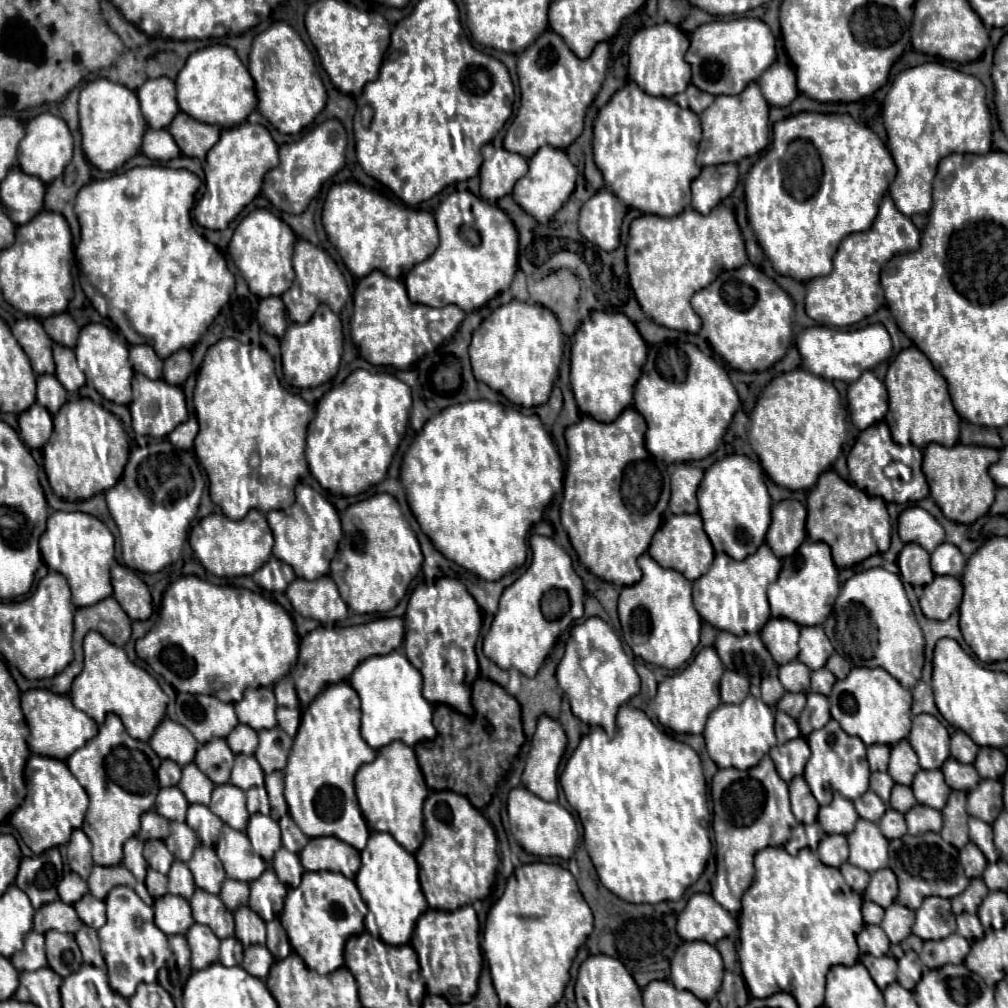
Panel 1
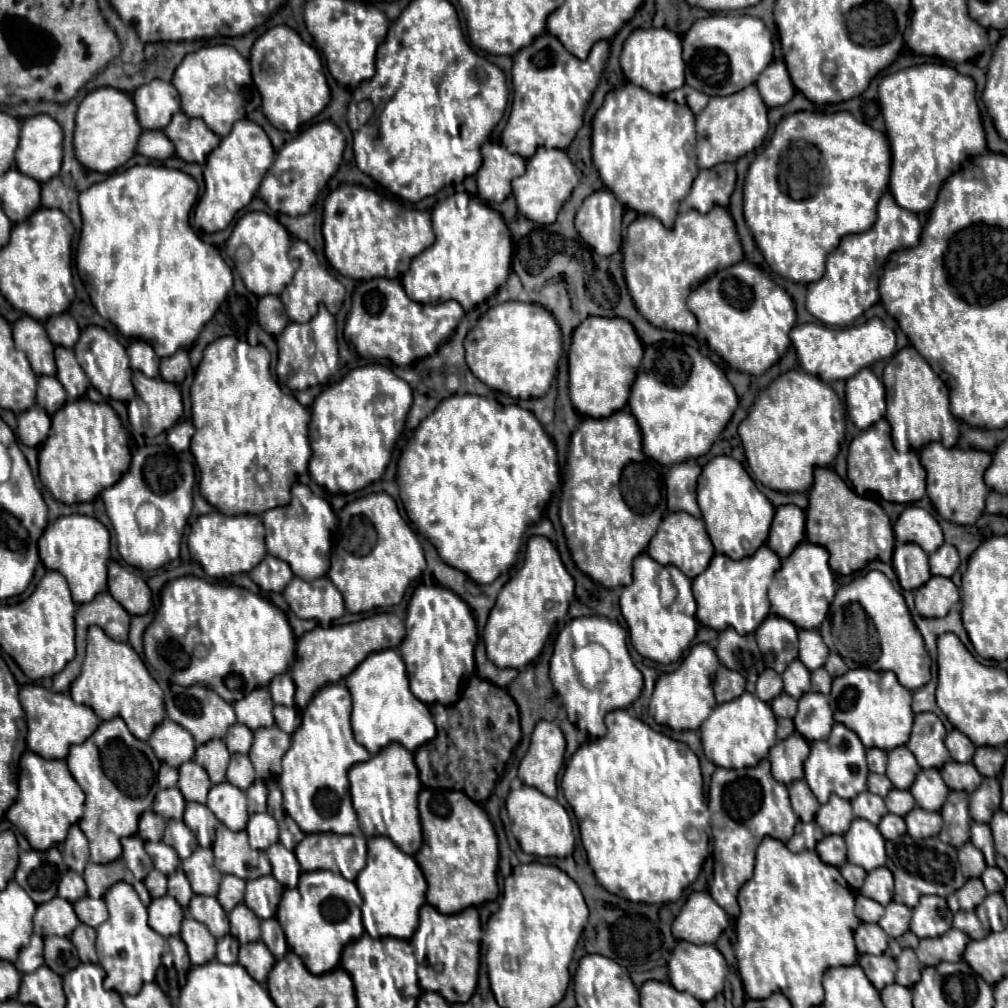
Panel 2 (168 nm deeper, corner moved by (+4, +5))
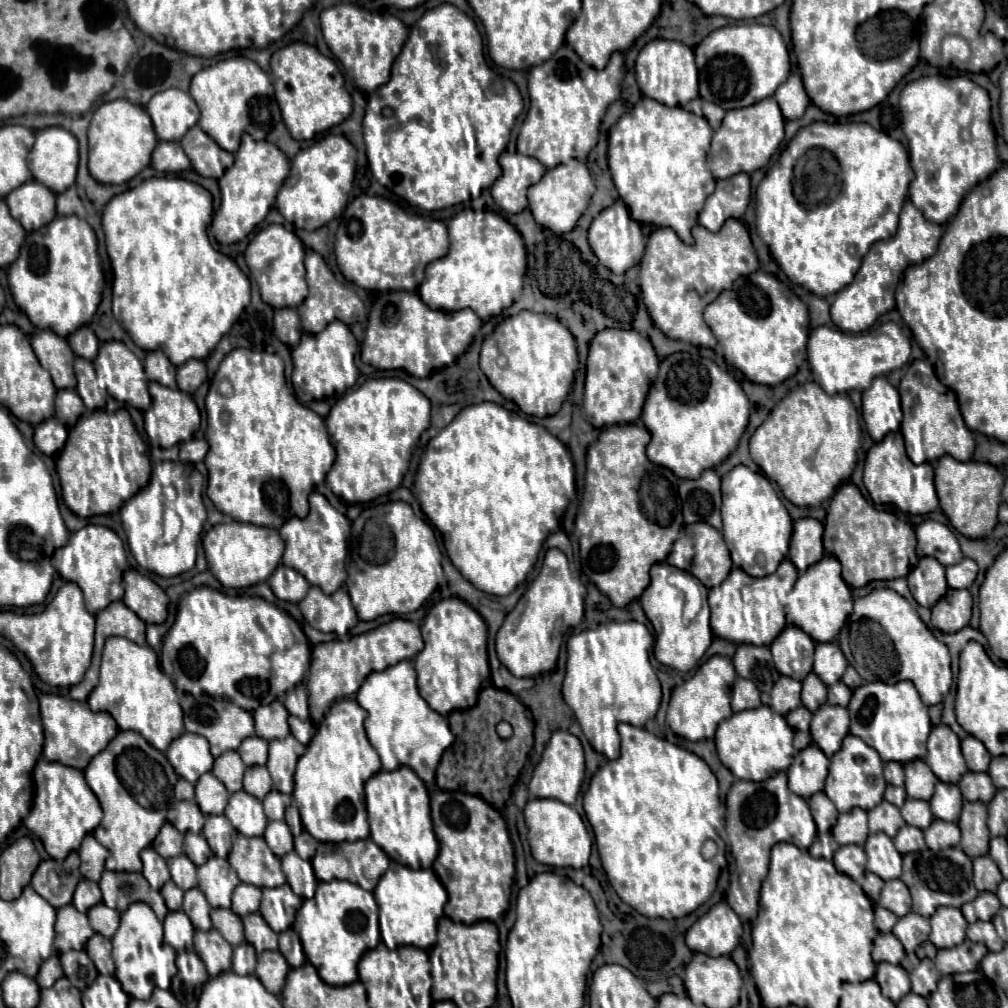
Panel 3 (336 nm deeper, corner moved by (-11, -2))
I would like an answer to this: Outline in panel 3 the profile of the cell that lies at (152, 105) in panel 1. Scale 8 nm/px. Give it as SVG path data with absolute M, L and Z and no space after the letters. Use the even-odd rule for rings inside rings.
M168 88L154 94L146 106L146 112L154 122L158 140L164 142L180 140L184 132L188 132L188 128L192 128L200 118L196 102L180 88Z

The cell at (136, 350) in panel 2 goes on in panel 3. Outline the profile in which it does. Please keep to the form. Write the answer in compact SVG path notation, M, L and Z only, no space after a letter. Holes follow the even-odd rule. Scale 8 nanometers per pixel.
M154 350L148 352L144 358L144 372L148 380L160 382L168 388L176 388L176 366L172 366L172 362L168 360L168 356L162 350Z

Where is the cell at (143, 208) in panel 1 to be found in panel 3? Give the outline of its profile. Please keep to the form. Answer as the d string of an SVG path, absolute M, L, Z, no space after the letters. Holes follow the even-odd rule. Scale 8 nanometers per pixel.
M148 178L142 184L138 184L136 188L114 196L102 212L102 228L104 228L104 234L106 234L108 256L110 256L112 272L114 272L114 282L112 282L112 296L114 296L112 298L112 312L114 312L114 318L120 320L120 324L128 330L128 334L134 340L136 346L140 346L142 350L164 350L174 366L180 366L190 358L206 360L210 356L210 352L216 348L216 344L220 342L220 338L230 332L236 318L250 304L250 280L246 278L246 274L238 268L234 259L224 256L222 252L212 248L207 230L212 222L213 214L210 192L204 190L200 184L194 184L194 182L188 182L188 180L182 180L182 178Z

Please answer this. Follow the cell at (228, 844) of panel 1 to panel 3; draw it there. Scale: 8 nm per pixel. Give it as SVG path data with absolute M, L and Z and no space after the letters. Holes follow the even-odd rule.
M238 834L228 862L246 884L258 888L278 888L286 882L280 858L272 854L272 850L264 844L264 838L246 838Z

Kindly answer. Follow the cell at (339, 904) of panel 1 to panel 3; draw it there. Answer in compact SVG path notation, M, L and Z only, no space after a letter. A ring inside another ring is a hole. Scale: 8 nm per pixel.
M346 880L334 882L320 882L316 888L316 928L296 928L302 948L310 964L318 970L322 978L324 968L324 982L330 986L344 986L358 978L356 964L360 956L380 942L380 928L378 928L378 906L370 892L364 892L358 884Z

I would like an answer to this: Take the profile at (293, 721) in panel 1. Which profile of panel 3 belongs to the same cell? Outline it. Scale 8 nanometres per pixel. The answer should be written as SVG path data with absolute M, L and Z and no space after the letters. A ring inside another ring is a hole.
M290 716L288 718L288 724L290 724L290 732L292 736L296 736L296 740L300 740L304 746L312 740L316 728L312 722L304 722L304 720L296 720L296 716Z

